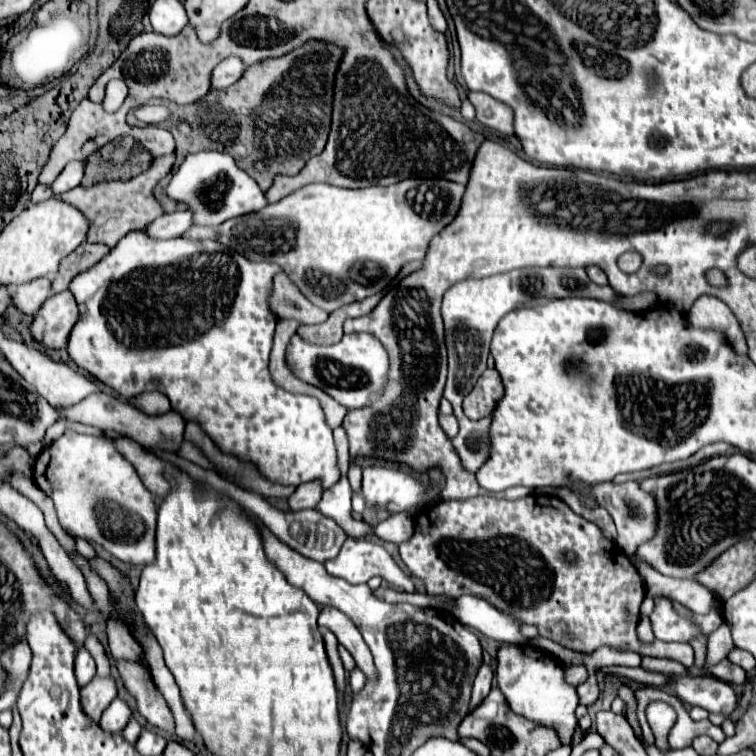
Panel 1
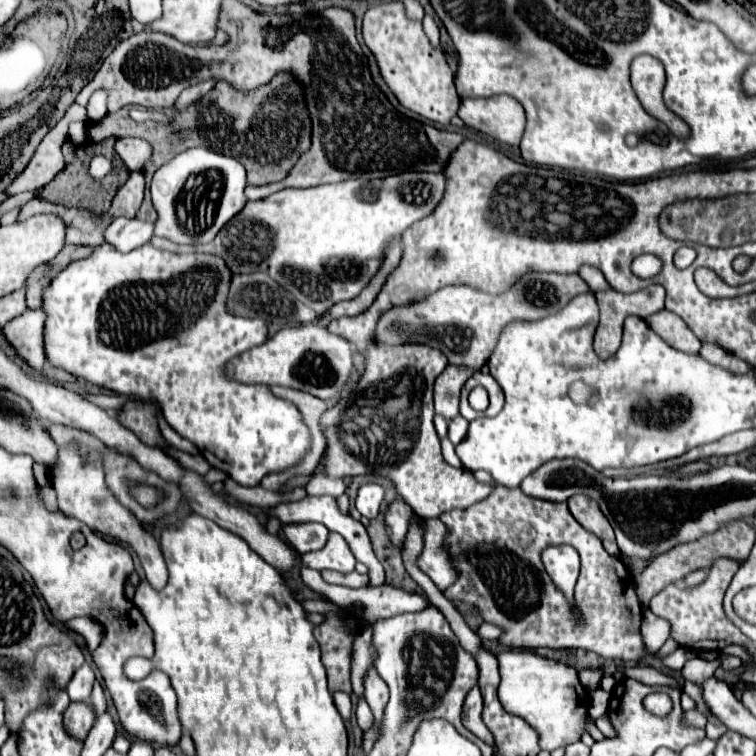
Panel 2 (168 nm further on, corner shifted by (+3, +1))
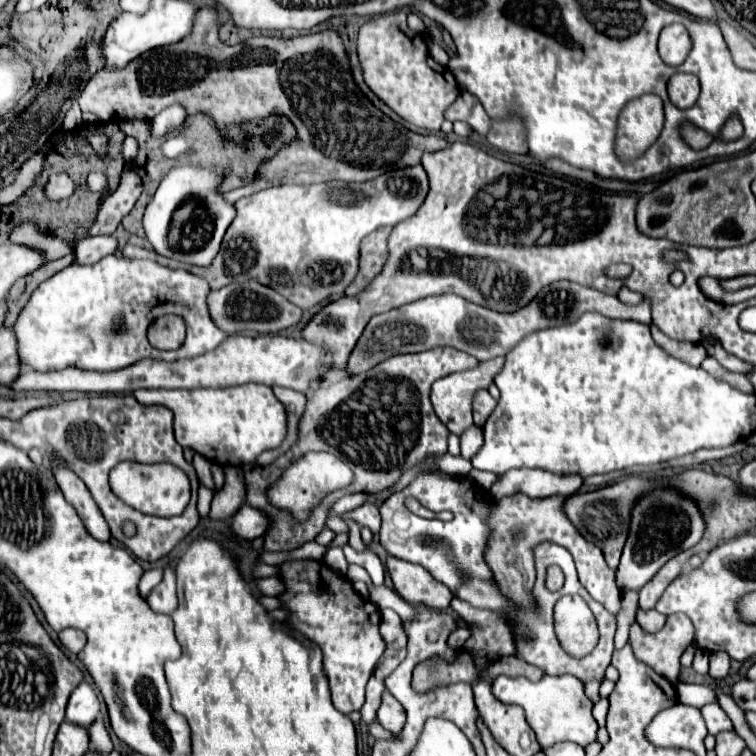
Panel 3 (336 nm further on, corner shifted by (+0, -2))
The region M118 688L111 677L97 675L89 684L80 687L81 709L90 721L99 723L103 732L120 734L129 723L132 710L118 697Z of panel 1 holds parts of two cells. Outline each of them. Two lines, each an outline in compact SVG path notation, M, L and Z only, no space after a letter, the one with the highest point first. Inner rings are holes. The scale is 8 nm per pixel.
M97 675L89 684L80 687L81 709L90 721L99 722L104 710L115 697L118 697L117 690L111 677L101 678Z
M115 697L98 722L101 730L109 734L122 733L132 716L132 710L129 708L122 698Z

